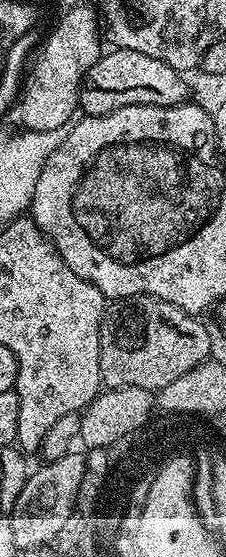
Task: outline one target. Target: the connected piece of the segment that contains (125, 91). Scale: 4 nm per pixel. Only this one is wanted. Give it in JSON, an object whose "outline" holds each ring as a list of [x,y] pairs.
{"outline":[[[112,48],[101,53],[100,59],[86,72],[80,86],[79,109],[85,115],[109,114],[127,106],[179,106],[189,101],[188,79],[181,71],[154,60],[142,52]]]}

